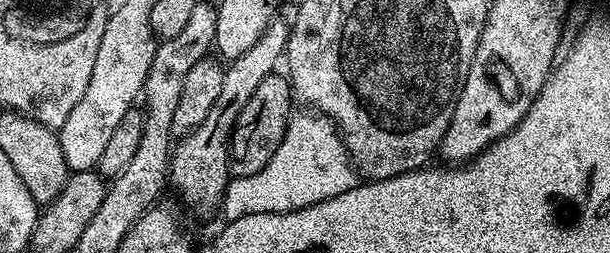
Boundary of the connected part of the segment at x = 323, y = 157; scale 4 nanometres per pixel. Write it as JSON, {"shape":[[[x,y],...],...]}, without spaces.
{"shape":[[[293,114],[292,118],[288,120],[286,137],[282,141],[282,145],[278,145],[278,153],[274,153],[274,157],[270,157],[270,161],[258,173],[245,179],[229,178],[222,204],[225,220],[250,217],[250,213],[282,213],[285,215],[288,211],[297,211],[303,207],[314,205],[318,201],[338,197],[338,193],[346,193],[346,189],[356,186],[358,172],[352,166],[352,158],[348,156],[348,151],[344,148],[340,132],[336,130],[336,124],[326,115],[311,114]]]}

